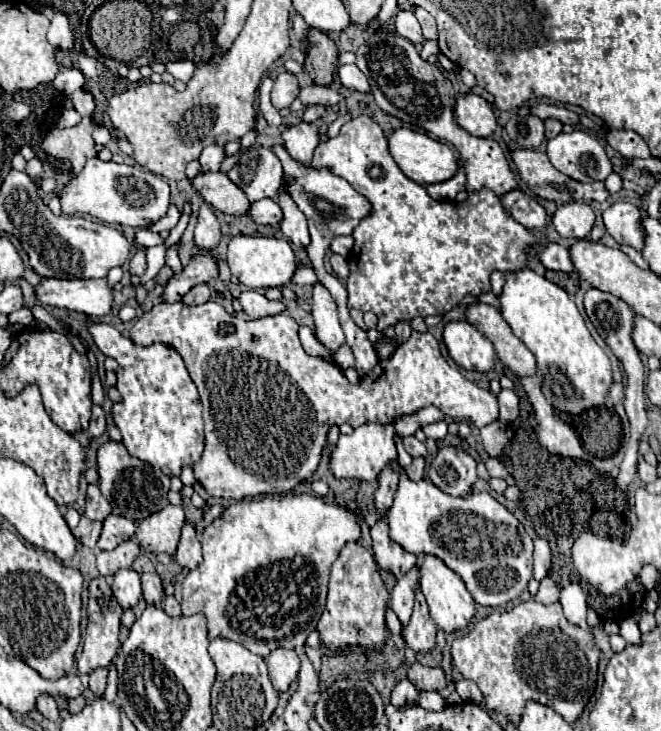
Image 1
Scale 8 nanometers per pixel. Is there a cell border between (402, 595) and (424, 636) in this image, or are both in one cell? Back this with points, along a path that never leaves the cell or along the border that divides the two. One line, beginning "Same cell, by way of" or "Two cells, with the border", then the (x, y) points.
Two cells, with the border (402, 624), (407, 624), (409, 622), (409, 619), (411, 618), (411, 613), (414, 607), (415, 593), (416, 590), (419, 588)

